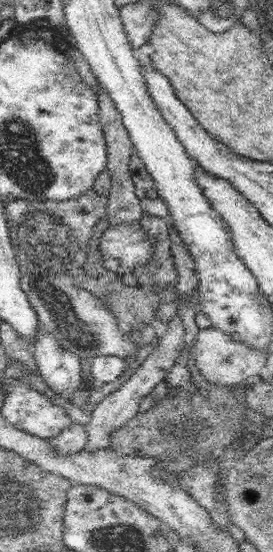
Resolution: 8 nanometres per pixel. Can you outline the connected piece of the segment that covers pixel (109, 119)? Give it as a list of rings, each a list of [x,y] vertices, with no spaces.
[[[98,84],[97,99],[99,100],[99,118],[101,126],[104,131],[104,138],[106,139],[106,153],[108,153],[107,168],[111,175],[112,188],[110,188],[110,194],[108,194],[107,209],[105,214],[109,220],[109,226],[117,225],[120,223],[138,223],[140,222],[143,210],[140,204],[140,200],[135,194],[135,183],[130,175],[130,158],[132,158],[134,145],[130,141],[130,135],[123,126],[122,116],[117,110],[116,103],[110,100],[107,91]]]

